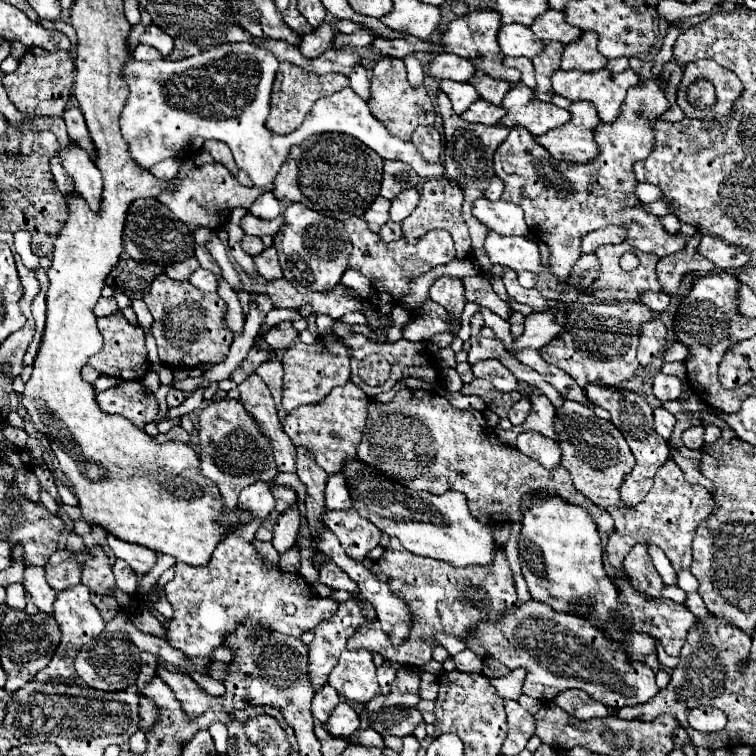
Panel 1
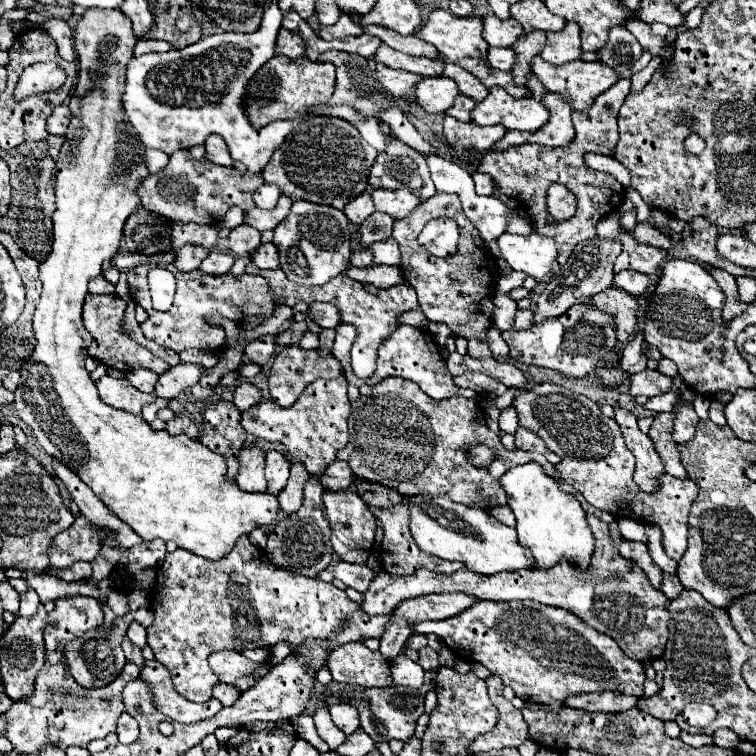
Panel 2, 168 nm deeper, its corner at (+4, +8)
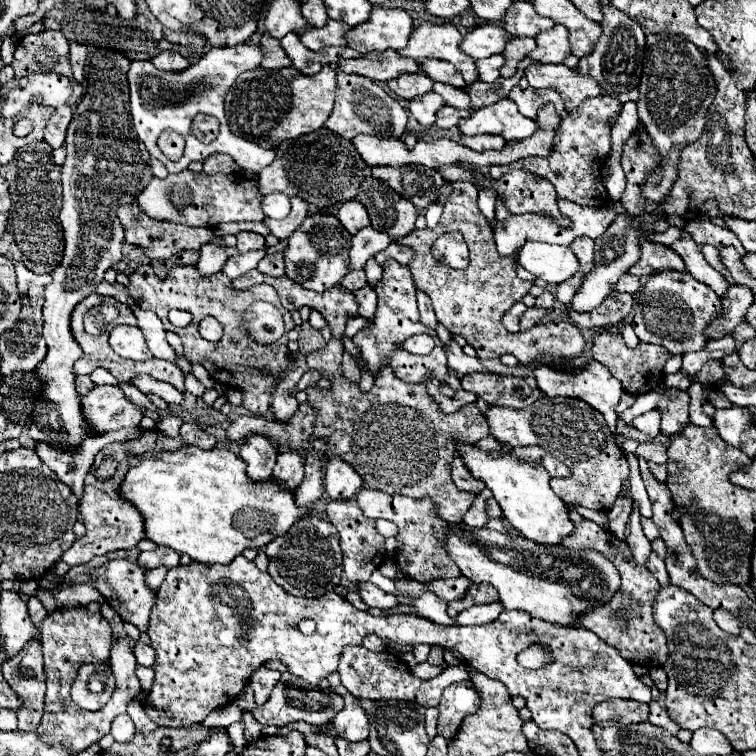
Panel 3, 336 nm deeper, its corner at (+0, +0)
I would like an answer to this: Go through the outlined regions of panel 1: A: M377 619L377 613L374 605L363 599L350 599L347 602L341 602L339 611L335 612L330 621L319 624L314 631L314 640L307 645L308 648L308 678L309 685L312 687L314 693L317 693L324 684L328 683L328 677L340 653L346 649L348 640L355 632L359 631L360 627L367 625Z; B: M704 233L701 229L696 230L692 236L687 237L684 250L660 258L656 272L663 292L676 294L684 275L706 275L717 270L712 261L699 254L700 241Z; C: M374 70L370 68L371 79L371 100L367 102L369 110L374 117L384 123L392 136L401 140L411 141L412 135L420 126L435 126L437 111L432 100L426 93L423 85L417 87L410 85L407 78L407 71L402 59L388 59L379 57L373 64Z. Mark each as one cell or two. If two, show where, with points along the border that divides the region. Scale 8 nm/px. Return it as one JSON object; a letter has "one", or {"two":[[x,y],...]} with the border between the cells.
{"A":"one","B":"one","C":"one"}

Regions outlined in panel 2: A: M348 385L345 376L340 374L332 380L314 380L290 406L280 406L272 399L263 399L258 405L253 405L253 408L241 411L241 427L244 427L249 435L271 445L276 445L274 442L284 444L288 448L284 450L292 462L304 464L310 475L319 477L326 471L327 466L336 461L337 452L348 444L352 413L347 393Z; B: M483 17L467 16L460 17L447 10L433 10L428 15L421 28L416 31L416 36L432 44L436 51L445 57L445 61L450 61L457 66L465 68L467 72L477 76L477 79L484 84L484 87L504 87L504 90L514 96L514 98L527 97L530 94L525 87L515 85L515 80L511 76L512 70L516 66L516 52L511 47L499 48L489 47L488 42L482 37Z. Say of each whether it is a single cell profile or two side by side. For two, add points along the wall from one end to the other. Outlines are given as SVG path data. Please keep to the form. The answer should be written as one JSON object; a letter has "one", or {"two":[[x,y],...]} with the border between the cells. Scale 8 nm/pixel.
{"A":"one","B":{"two":[[489,47],[486,52],[488,64],[498,70],[510,73]]}}

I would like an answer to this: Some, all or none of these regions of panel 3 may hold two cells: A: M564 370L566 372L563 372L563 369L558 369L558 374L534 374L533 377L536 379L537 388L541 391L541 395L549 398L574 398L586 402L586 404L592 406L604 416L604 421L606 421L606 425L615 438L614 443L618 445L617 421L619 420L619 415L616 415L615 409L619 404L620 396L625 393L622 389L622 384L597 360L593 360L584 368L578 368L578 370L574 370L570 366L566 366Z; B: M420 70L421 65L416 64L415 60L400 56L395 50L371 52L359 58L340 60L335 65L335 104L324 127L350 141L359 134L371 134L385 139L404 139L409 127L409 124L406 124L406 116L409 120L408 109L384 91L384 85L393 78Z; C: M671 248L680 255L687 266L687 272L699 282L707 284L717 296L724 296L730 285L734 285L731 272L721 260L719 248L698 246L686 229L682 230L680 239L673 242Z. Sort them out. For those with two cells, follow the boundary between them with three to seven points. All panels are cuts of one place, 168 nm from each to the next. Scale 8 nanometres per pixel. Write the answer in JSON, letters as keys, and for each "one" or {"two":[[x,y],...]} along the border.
{"A":"one","B":{"two":[[335,67],[345,73],[363,75],[375,82],[384,84]]},"C":{"two":[[699,246],[705,259],[730,284]]}}

